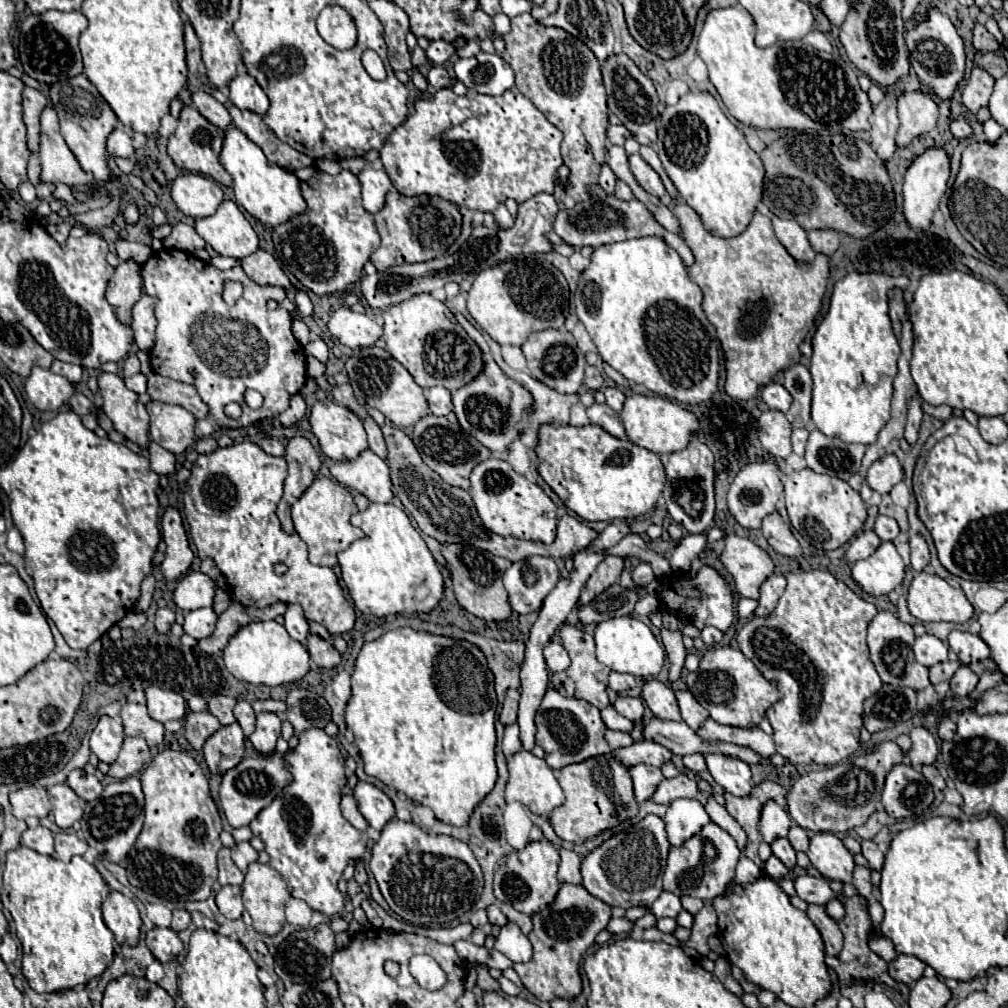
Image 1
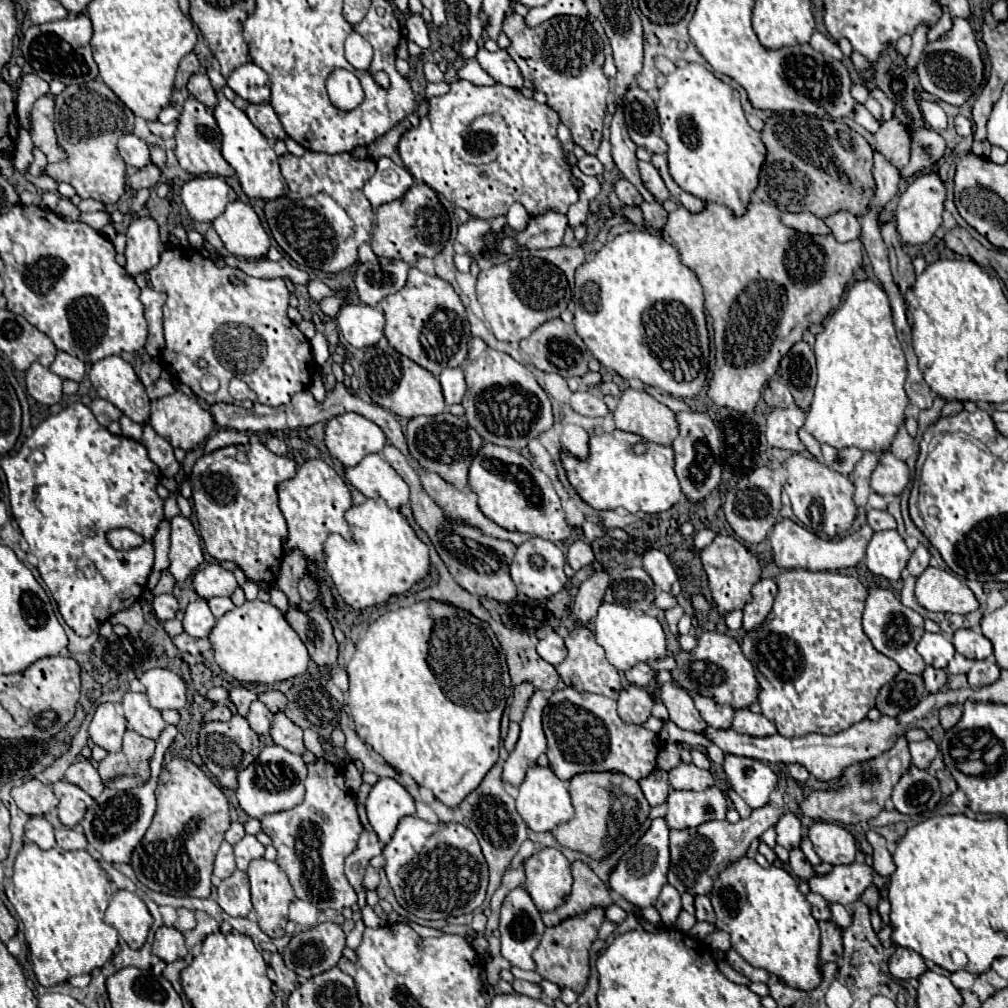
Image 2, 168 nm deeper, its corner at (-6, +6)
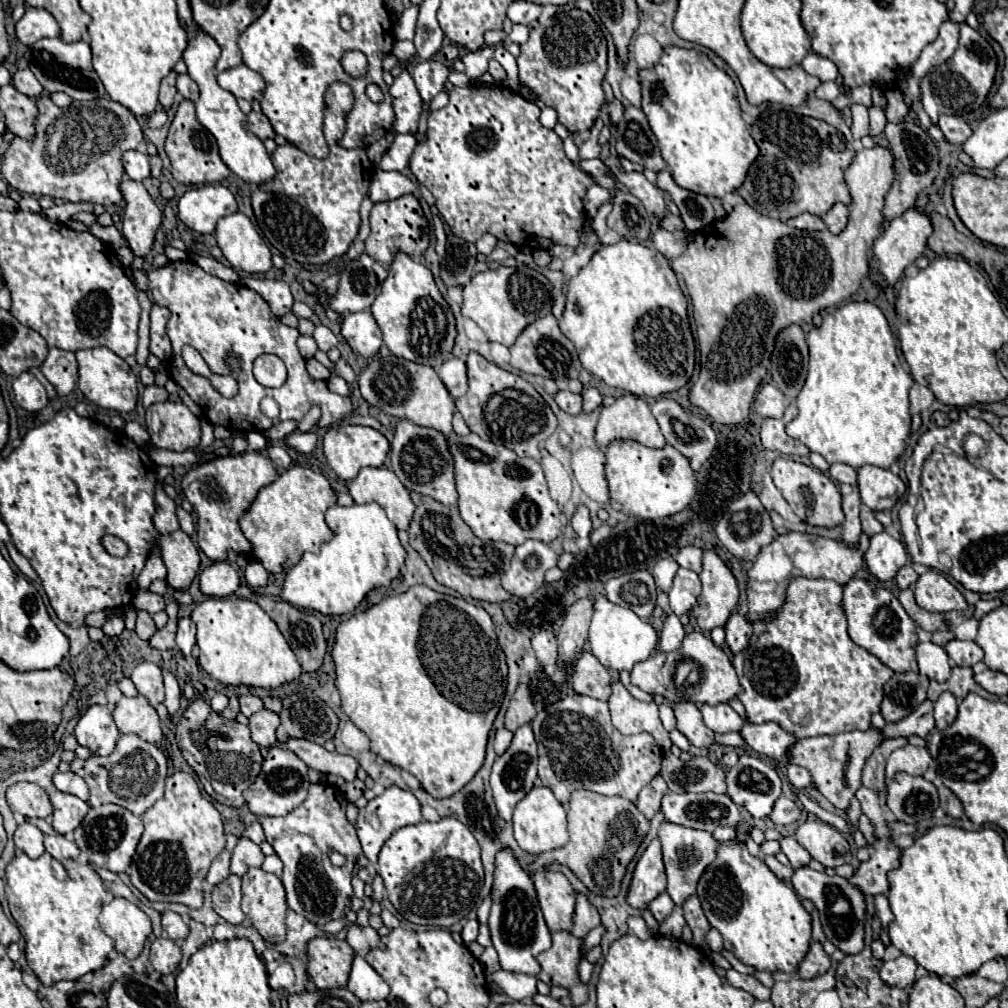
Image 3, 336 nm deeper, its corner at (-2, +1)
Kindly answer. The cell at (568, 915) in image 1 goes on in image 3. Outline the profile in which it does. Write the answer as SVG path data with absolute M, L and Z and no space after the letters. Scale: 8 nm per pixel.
M568 931L552 933L552 947L538 955L540 973L546 985L560 985L570 991L570 999L574 1005L580 1005L588 999L588 987L580 981L578 963L582 961L582 939L570 935Z

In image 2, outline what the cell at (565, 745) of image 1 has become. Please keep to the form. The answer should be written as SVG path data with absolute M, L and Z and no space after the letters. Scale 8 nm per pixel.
M562 688L548 700L542 724L548 740L546 756L550 760L550 770L560 780L570 780L582 772L620 772L632 780L640 780L656 768L656 756L662 744L658 734L644 726L622 722L616 714L616 700L612 698Z

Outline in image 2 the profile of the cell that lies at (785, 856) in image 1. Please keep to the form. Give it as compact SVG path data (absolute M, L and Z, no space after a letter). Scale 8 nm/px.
M794 848L790 850L790 860L788 860L788 866L792 870L792 874L798 878L798 880L810 880L814 876L822 876L818 872L814 872L812 864L806 860L806 856L802 854L800 848Z

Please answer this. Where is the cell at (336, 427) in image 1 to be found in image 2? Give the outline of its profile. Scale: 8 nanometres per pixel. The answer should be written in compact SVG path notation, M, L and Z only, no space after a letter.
M348 412L326 422L326 446L344 466L356 466L364 456L380 452L386 442L382 428L360 414Z

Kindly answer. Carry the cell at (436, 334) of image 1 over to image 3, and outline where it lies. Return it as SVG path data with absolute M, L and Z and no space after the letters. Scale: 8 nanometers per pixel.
M396 253L388 279L372 303L372 315L382 329L386 347L396 357L404 357L418 365L430 365L434 369L452 357L452 347L458 335L452 309L438 291L432 271L408 255Z

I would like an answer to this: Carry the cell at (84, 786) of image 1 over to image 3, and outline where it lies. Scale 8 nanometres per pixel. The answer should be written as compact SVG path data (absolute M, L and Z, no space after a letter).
M68 771L68 773L56 773L54 775L54 785L56 785L58 791L72 793L72 795L80 797L82 801L88 801L88 785L84 783L82 777L78 777L72 771Z

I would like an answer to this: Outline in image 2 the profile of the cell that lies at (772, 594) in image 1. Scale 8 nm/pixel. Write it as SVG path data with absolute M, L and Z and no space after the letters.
M770 578L768 580L760 580L752 588L752 600L746 602L746 606L744 606L744 620L742 620L742 628L746 632L750 632L756 626L760 626L760 622L766 618L766 614L772 608L776 592L778 592L778 586Z

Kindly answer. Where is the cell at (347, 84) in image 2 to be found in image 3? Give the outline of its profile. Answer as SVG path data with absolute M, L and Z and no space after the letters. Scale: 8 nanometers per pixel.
M334 81L330 89L326 91L326 111L324 111L324 135L330 145L330 155L326 159L316 159L306 155L294 145L282 145L278 147L270 157L276 167L276 177L270 183L258 185L252 189L252 207L258 221L258 227L262 229L264 237L270 241L272 247L276 247L284 257L294 259L302 265L322 265L332 261L334 257L340 257L348 251L352 241L358 235L360 229L360 203L364 195L368 193L368 179L374 173L372 163L366 157L364 149L344 149L338 145L338 141L344 135L346 129L346 115L352 111L354 105L354 91L344 81Z

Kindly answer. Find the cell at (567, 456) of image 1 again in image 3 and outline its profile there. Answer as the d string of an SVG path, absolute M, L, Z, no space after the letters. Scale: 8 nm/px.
M616 439L604 447L606 455L606 481L610 489L610 501L620 503L622 511L642 519L662 519L670 517L692 501L696 493L696 475L688 467L688 459L680 455L674 447L650 449L638 441Z

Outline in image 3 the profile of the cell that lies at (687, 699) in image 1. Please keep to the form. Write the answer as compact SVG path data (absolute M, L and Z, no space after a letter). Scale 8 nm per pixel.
M720 703L716 707L712 705L702 705L702 719L704 725L708 729L712 729L714 733L730 733L730 731L740 731L740 727L744 725L744 721L740 719L740 715L728 705L728 703Z

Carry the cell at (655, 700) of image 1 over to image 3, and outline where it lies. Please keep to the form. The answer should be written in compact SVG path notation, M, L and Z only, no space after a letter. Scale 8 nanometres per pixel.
M678 701L674 703L674 715L676 715L676 729L690 741L694 747L708 747L712 745L714 733L704 727L700 719L700 709L692 701Z

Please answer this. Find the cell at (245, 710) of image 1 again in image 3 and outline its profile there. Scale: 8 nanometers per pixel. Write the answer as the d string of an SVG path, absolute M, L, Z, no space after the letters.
M260 709L254 715L250 715L248 727L252 741L258 743L260 747L272 747L276 745L276 727L280 725L280 719L276 713L268 709Z

